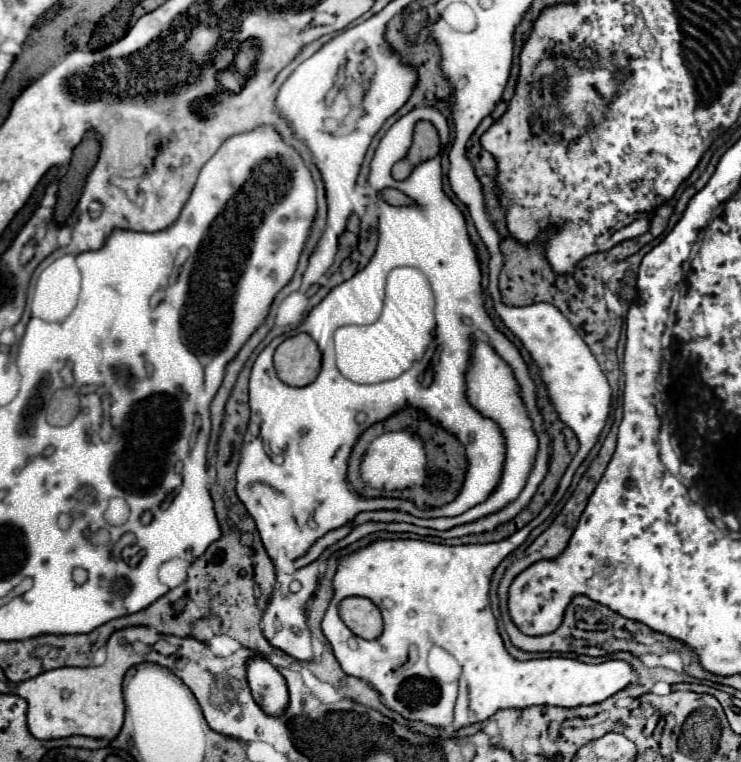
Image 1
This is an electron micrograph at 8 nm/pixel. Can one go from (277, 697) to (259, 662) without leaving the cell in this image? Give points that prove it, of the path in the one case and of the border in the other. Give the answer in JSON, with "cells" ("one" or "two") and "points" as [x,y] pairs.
{"cells":"one","points":[[277,695]]}

